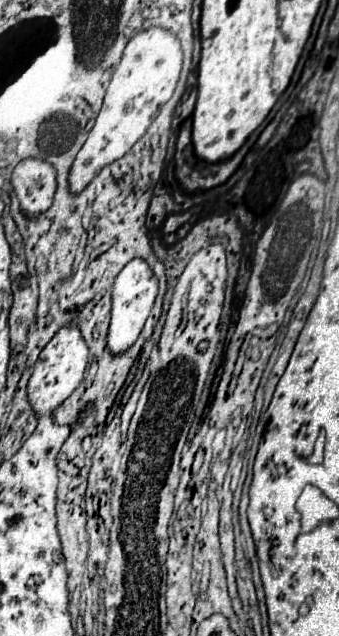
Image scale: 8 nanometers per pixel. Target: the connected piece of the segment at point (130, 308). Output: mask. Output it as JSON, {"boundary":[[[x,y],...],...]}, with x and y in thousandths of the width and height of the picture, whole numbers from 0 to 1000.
{"boundary":[[[392,406],[339,437],[333,447],[333,487],[327,487],[327,513],[322,513],[322,528],[316,528],[316,544],[327,553],[351,557],[369,553],[410,528],[445,484],[463,465],[463,437],[434,418],[422,406]]]}

